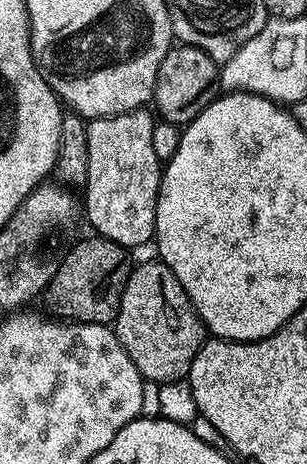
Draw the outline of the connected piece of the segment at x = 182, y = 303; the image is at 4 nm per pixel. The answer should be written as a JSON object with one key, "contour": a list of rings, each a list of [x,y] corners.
{"contour":[[[152,261],[136,263],[130,269],[117,309],[115,333],[146,382],[179,382],[188,379],[191,364],[207,341],[207,331],[175,272],[165,262]]]}

